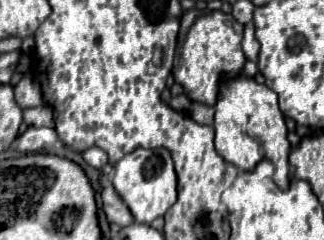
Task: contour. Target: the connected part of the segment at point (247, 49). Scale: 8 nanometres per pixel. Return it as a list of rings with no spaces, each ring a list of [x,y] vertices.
[[[246,23],[244,25],[244,41],[242,41],[242,49],[244,49],[244,55],[252,61],[258,61],[258,55],[260,55],[260,43],[254,35],[254,23]]]

